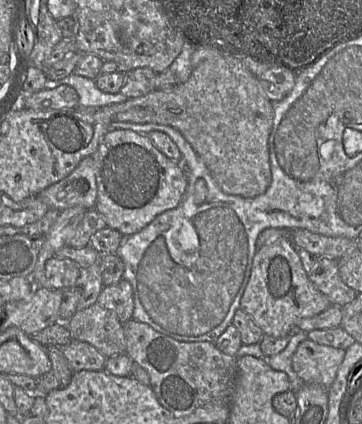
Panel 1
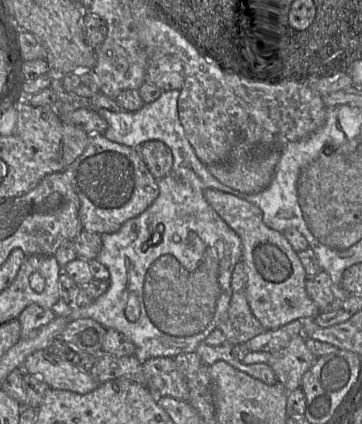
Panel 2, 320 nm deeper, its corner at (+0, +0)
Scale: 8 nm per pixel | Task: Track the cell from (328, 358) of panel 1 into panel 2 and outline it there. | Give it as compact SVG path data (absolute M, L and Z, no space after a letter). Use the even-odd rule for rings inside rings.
M299 334L286 347L272 352L267 364L275 373L278 383L289 392L301 388L304 373L316 359L307 348L306 337Z

